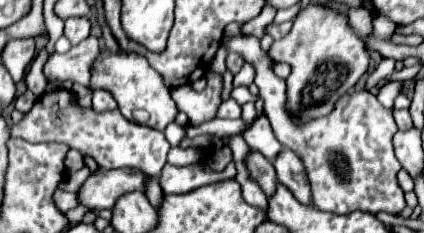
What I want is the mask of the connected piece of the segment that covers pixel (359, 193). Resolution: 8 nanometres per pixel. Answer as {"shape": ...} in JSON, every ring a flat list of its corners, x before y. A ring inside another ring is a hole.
{"shape":[[240,35,225,37,222,43,228,52,238,52,245,61,253,64,256,73,254,84,260,88,264,100,264,116,270,120,278,142,302,160,314,208,336,214,350,214,354,210,370,214,400,214,404,210,404,192,396,180,400,162,392,150,392,136,398,132,392,110,384,108,368,90,360,90,342,96,328,116,298,122,284,108,286,80,274,73,275,63,262,50,260,40,255,36]]}

